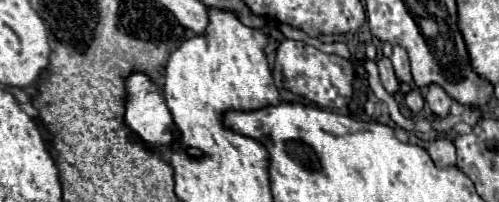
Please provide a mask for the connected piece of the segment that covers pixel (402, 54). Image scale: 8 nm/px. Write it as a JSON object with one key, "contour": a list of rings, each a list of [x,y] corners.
{"contour":[[[394,46],[394,54],[392,54],[392,66],[394,66],[394,72],[398,76],[400,82],[412,82],[412,74],[410,74],[410,60],[408,60],[408,52],[400,46]]]}

